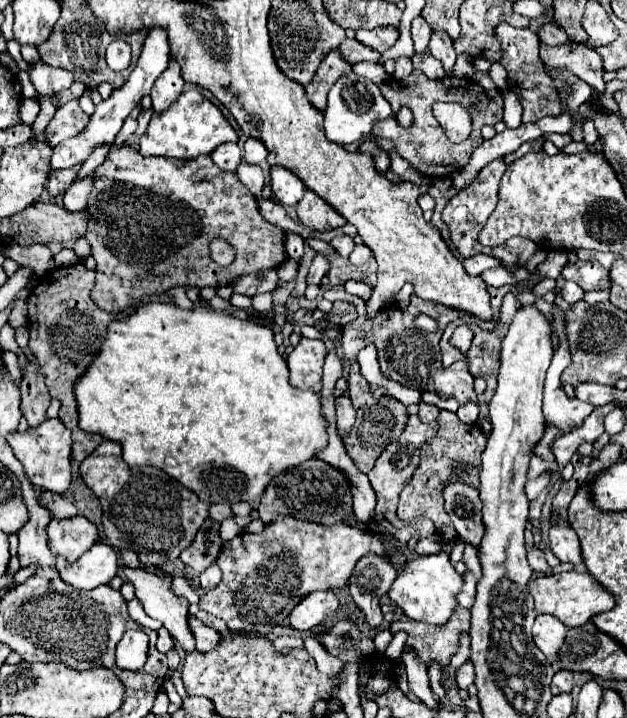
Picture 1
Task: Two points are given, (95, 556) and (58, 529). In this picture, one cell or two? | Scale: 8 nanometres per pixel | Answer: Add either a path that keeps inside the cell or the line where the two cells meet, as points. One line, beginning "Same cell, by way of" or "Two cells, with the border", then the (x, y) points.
Two cells, with the border (56, 556), (65, 557), (68, 563), (73, 563), (87, 552), (93, 544), (97, 543)

